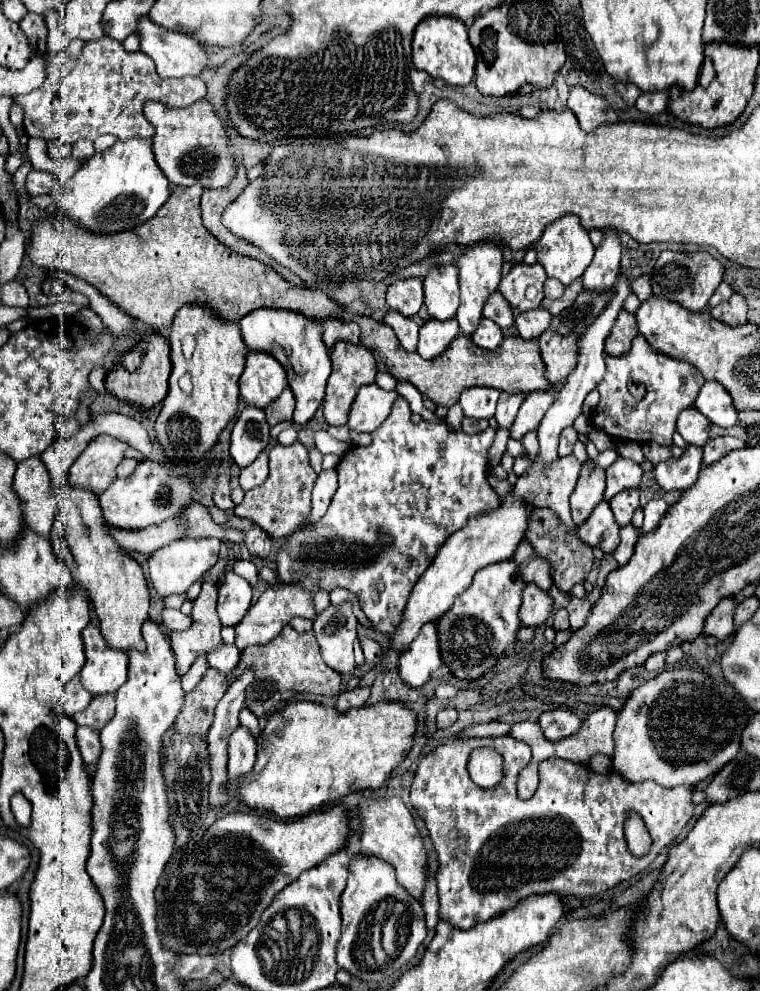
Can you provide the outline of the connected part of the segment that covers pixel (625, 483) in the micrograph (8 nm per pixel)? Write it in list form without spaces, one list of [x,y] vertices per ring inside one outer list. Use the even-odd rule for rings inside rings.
[[[617,458],[607,470],[607,488],[605,488],[605,500],[611,500],[617,492],[627,488],[637,488],[641,482],[641,466],[627,458]]]

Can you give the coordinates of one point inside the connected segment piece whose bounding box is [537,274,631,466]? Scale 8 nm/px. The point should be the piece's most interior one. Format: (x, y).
(590, 369)

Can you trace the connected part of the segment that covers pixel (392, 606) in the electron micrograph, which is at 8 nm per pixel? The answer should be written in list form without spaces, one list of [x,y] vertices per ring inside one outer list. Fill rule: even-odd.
[[[399,396],[389,418],[371,434],[371,438],[369,446],[351,446],[349,452],[345,452],[337,466],[339,488],[327,514],[315,526],[303,526],[287,538],[277,554],[277,574],[283,582],[295,582],[309,592],[317,592],[319,588],[331,592],[335,586],[353,592],[359,598],[359,606],[369,618],[371,628],[391,636],[403,620],[403,610],[413,586],[425,568],[429,568],[441,544],[463,528],[471,514],[497,508],[499,496],[487,484],[487,450],[495,438],[495,430],[487,428],[469,436],[463,430],[449,432],[439,420],[421,420],[419,424],[413,424],[409,404]],[[405,496],[411,496],[415,506],[407,502]],[[377,528],[393,536],[393,544],[385,550],[377,546]]]

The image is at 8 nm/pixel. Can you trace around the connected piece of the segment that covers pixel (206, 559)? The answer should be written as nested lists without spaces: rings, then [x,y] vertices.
[[[183,538],[173,544],[167,544],[165,548],[159,548],[149,556],[149,576],[155,586],[155,590],[161,596],[171,594],[183,594],[189,590],[189,586],[199,580],[215,562],[219,554],[219,540],[217,538]]]

